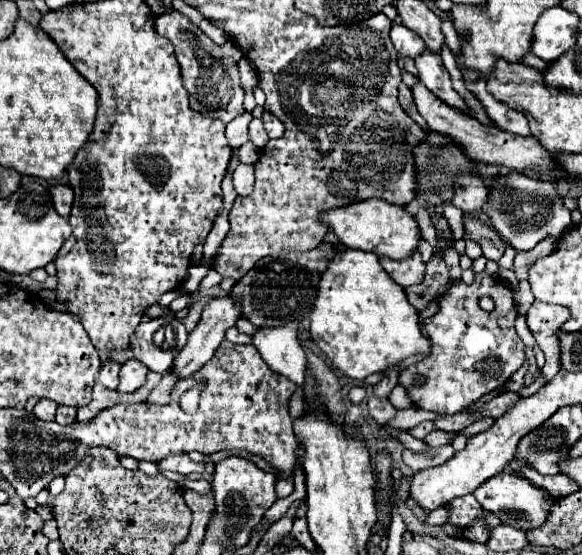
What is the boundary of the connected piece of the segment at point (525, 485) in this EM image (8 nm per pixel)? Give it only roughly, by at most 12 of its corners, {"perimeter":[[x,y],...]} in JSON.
{"perimeter":[[518,474],[476,492],[480,506],[516,530],[540,528],[554,498]]}

